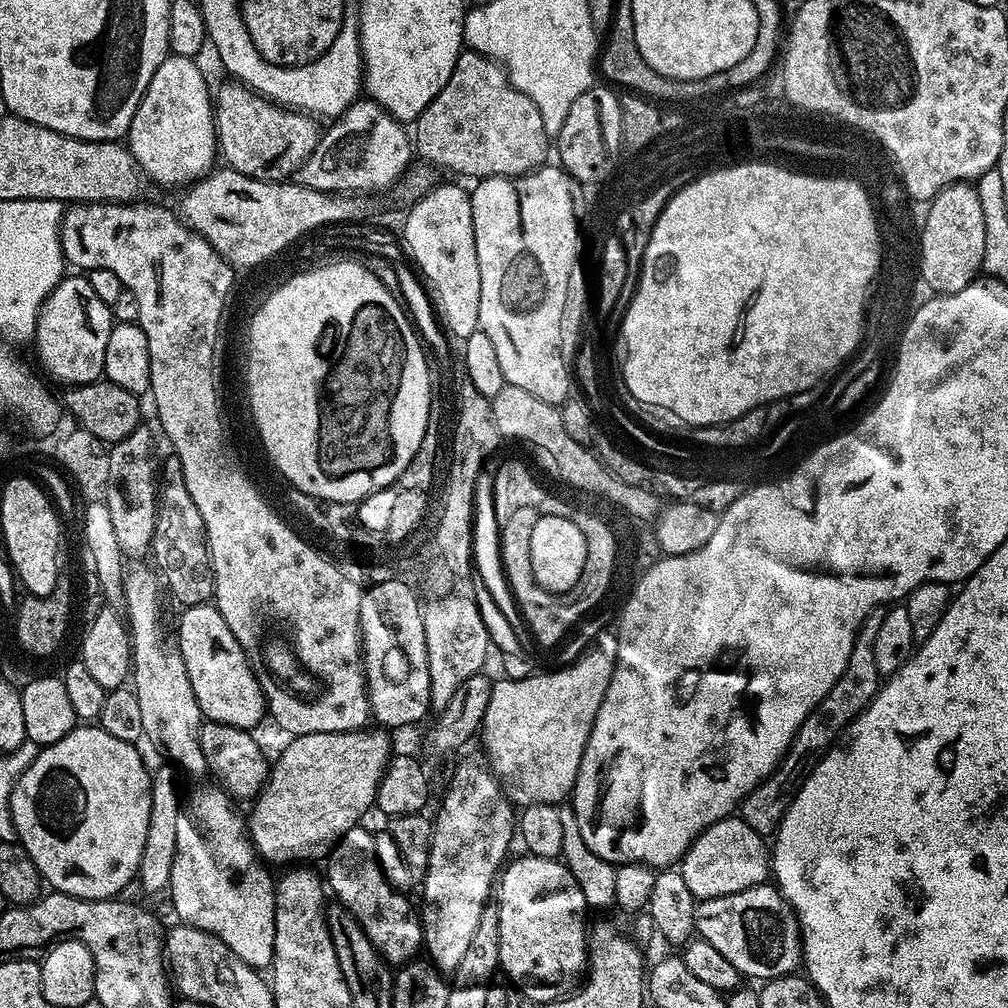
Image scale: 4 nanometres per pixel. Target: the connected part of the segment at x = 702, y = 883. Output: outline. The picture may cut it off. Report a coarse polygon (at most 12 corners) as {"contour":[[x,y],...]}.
{"contour":[[739,815],[714,822],[678,870],[697,901],[765,883],[765,837]]}

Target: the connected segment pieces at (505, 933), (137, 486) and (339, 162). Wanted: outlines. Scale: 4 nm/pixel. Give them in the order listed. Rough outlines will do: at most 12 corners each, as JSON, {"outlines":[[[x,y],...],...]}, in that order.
{"outlines":[[[559,859],[498,876],[500,966],[543,1006],[585,979],[590,907]],[[145,426],[108,452],[104,503],[120,553],[143,559],[157,509]],[[357,98],[323,129],[299,183],[372,194],[414,160],[401,121]]]}

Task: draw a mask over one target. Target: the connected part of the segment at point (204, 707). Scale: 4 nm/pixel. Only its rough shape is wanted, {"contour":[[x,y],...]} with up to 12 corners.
{"contour":[[215,603],[189,604],[178,651],[201,713],[255,729],[264,692]]}

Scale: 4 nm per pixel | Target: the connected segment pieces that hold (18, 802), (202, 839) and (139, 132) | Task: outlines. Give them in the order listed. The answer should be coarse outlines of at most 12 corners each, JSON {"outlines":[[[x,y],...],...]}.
{"outlines":[[[98,726],[15,777],[15,839],[49,889],[137,879],[150,768]],[[233,797],[185,799],[176,920],[251,968],[274,958],[276,880]],[[193,58],[154,70],[126,147],[183,189],[218,160],[214,100]]]}

